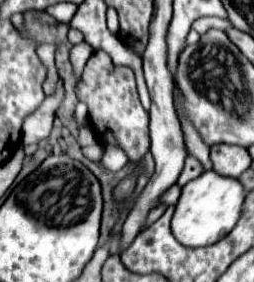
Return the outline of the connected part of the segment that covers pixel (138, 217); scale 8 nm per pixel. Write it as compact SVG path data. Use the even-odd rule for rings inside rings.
M151 96L153 98L153 104L151 104L151 154L155 158L155 174L153 178L149 180L147 188L143 190L143 194L137 198L133 210L129 212L125 224L123 224L123 238L121 238L121 250L125 250L133 240L135 236L139 234L145 218L147 218L147 212L153 208L153 204L159 200L159 196L177 182L181 170L183 170L183 162L187 158L187 152L185 152L185 144L183 144L183 134L181 134L181 126L177 122L177 116L175 116L175 110L173 110L173 100L171 96Z

